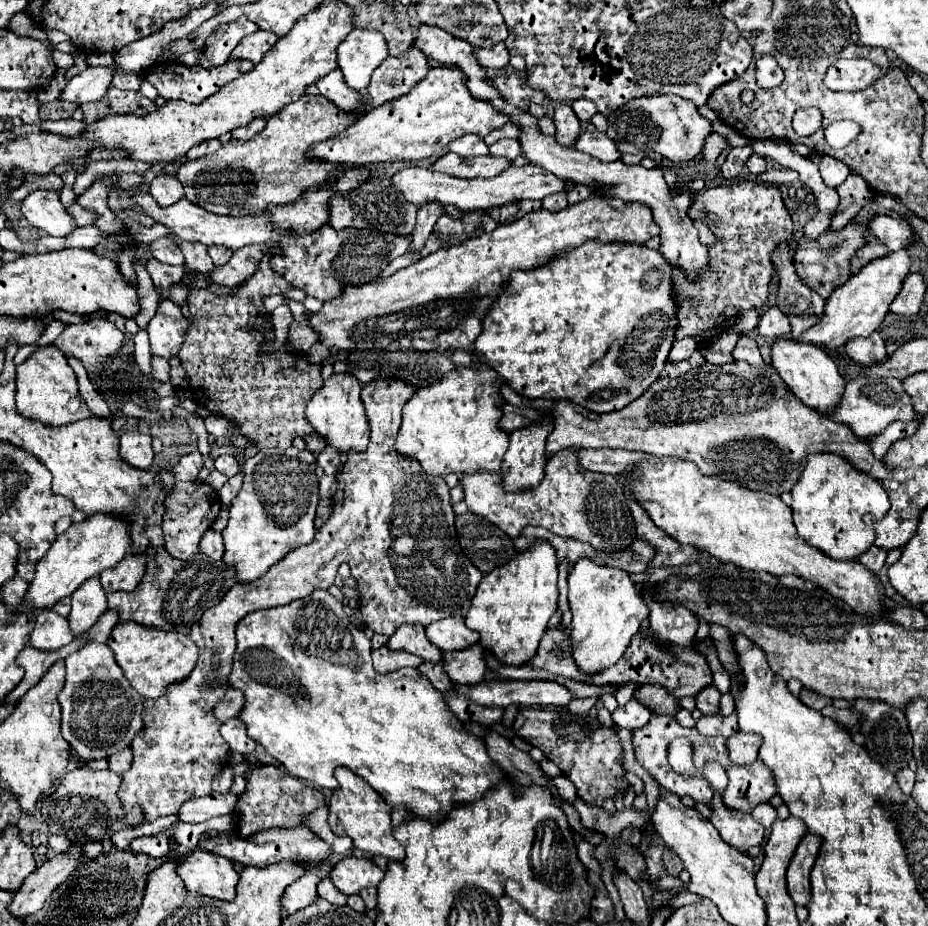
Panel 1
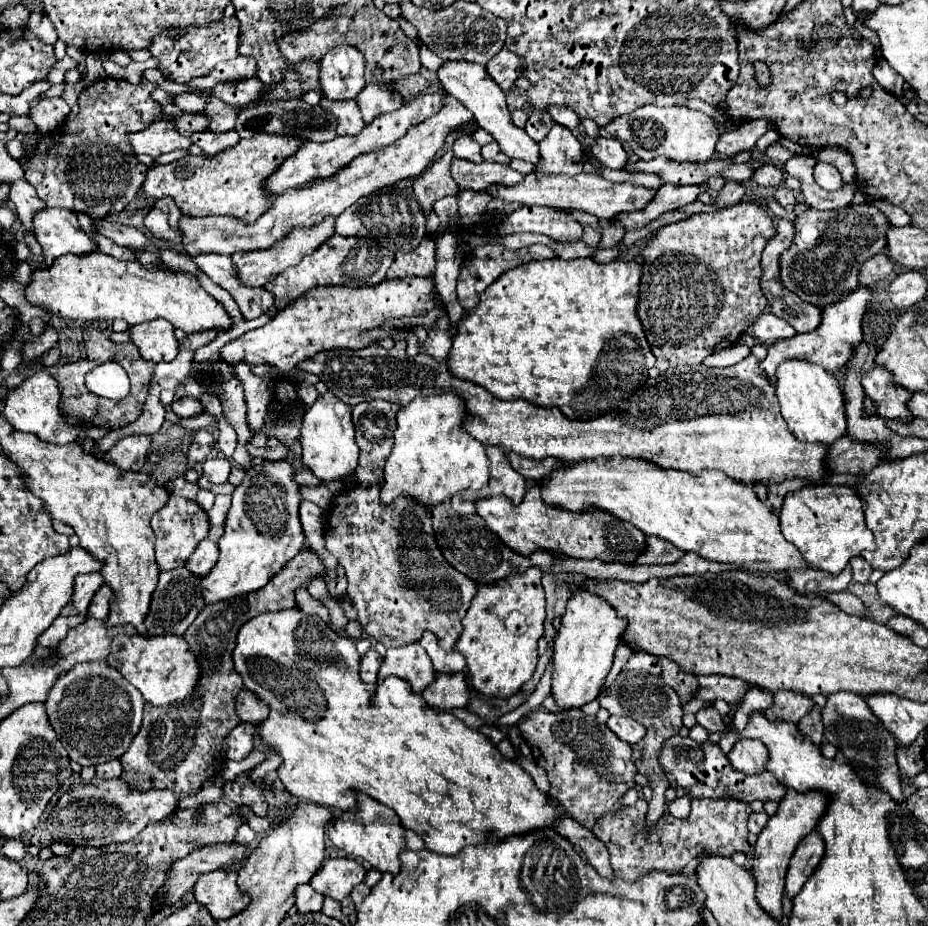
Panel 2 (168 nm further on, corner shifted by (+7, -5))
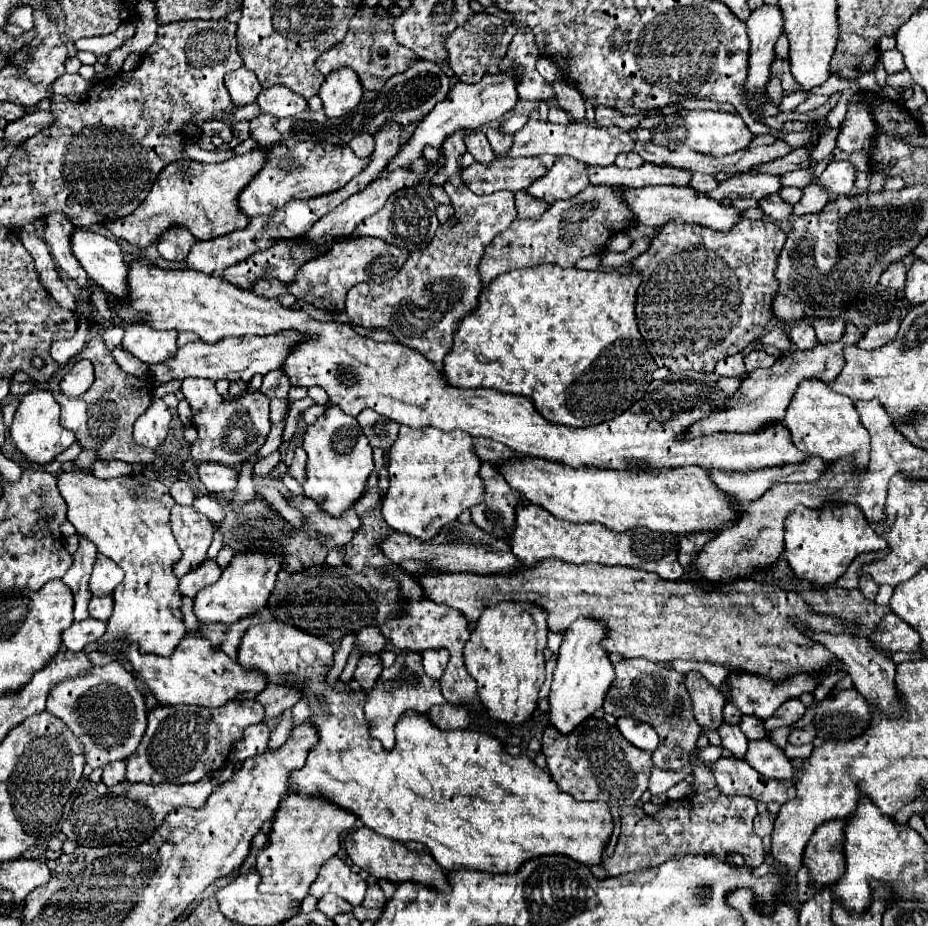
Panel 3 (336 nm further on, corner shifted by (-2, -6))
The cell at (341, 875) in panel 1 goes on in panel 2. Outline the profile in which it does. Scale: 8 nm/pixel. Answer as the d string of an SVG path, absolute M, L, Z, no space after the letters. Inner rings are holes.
M333 858L327 860L317 874L311 878L311 886L337 902L351 894L351 890L365 880L367 870L349 858Z

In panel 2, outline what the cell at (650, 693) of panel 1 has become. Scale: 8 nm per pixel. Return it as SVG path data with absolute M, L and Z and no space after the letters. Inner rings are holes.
M631 670L631 672L621 672L617 676L617 680L609 686L607 692L599 694L599 704L601 708L609 710L611 714L619 714L619 716L629 716L637 722L641 722L647 730L645 738L641 742L637 742L637 746L631 746L633 750L633 762L637 766L637 772L649 778L649 788L653 790L651 802L649 802L649 810L647 810L647 828L653 826L653 822L657 822L657 818L663 816L665 812L665 790L669 788L667 778L663 776L663 770L659 766L659 748L661 744L671 738L673 734L679 732L681 718L681 702L677 698L677 692L661 678L661 676L653 676L647 674L643 670Z

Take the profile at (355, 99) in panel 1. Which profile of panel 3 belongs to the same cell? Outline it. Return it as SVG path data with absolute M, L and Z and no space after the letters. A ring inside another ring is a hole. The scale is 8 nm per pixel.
M362 133L362 135L356 135L356 137L348 143L348 147L350 147L358 157L370 157L372 151L374 151L374 139L372 139L370 135Z

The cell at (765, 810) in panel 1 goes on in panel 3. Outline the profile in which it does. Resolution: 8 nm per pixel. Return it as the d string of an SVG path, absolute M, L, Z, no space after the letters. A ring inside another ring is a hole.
M770 811L758 813L758 815L756 815L756 819L754 819L754 831L756 831L756 835L760 835L760 837L772 835L774 821L776 821L776 815L772 815Z

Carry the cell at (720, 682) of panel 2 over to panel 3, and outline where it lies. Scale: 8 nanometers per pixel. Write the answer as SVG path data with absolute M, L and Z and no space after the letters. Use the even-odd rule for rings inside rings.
M750 673L730 675L730 703L744 715L768 719L786 699L814 693L820 681L822 679L810 679L810 675L798 675L798 679L786 679L786 683L770 683L770 679Z

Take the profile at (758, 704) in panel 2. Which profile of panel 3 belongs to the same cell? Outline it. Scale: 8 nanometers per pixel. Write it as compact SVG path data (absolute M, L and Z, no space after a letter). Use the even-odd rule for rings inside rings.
M709 745L704 749L699 749L696 757L698 757L700 761L704 761L704 763L714 763L722 757L722 751L723 747L721 746Z

